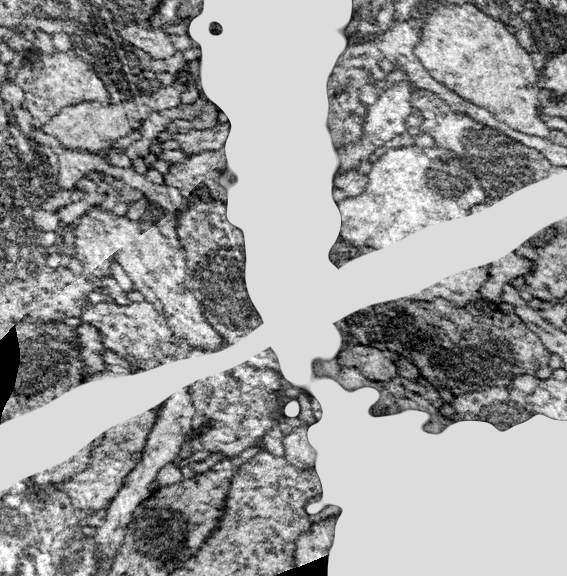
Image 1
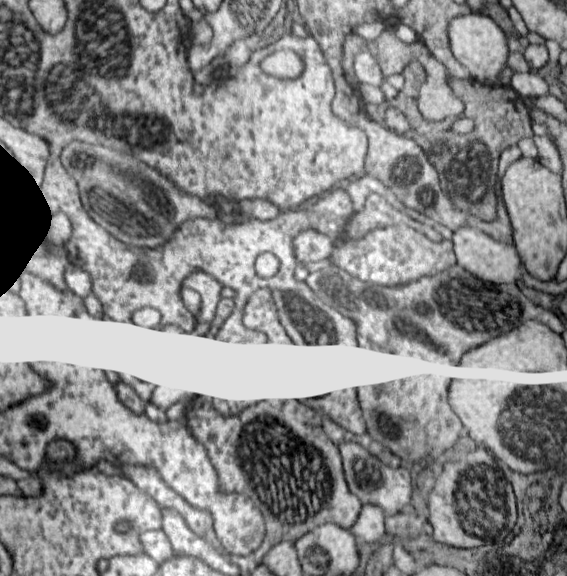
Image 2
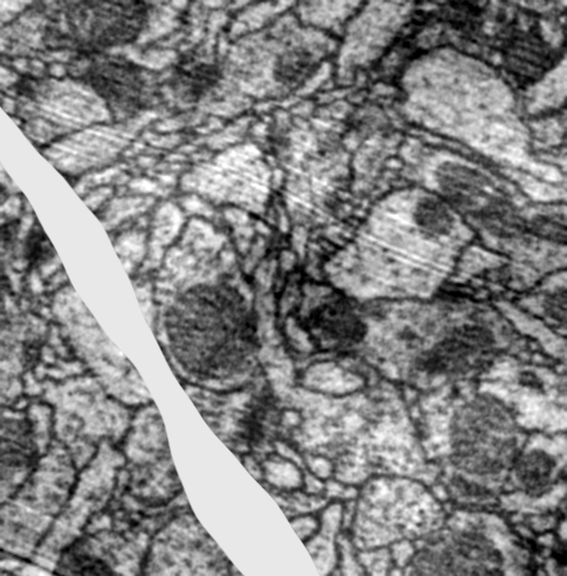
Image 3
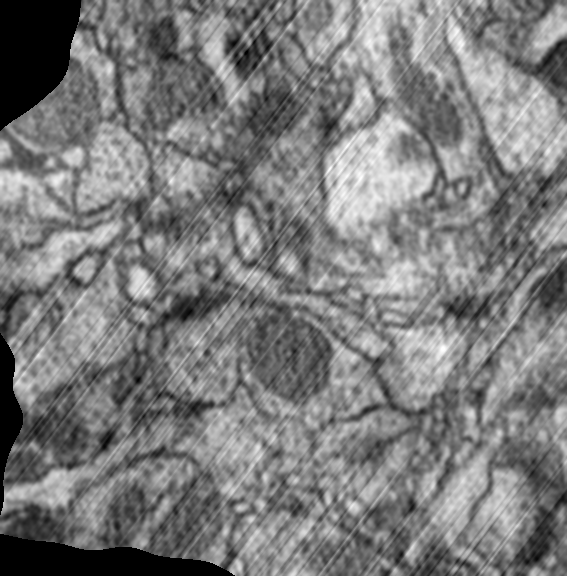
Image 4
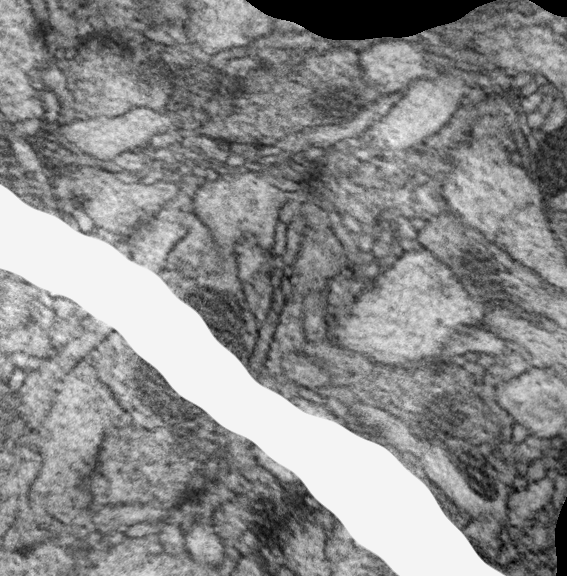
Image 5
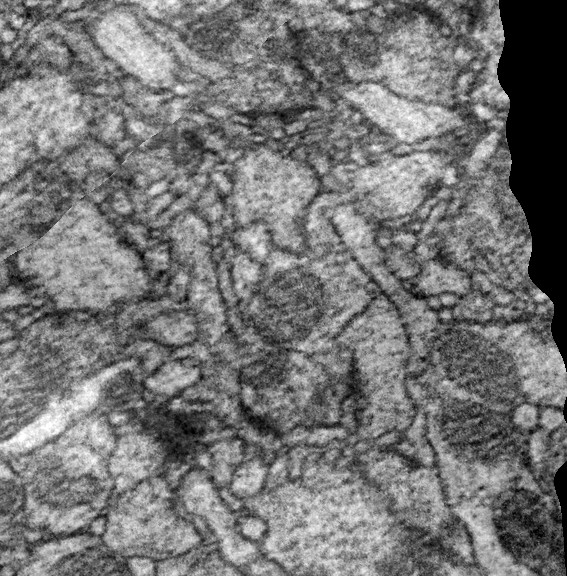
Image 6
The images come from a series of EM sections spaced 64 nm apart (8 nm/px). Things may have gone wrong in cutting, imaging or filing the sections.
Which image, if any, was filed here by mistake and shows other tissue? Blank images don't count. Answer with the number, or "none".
2

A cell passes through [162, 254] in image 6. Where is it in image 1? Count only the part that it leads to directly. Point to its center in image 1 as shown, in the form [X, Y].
[352, 184]

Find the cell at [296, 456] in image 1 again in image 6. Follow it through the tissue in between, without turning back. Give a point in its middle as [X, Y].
[248, 481]

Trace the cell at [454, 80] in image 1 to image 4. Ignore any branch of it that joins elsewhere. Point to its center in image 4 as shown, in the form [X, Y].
[523, 124]

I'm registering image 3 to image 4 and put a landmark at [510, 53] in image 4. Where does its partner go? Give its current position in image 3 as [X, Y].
[535, 117]

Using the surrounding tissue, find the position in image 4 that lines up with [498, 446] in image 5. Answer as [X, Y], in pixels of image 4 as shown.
[273, 44]

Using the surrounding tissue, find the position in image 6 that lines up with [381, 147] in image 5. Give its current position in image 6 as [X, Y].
[161, 79]

